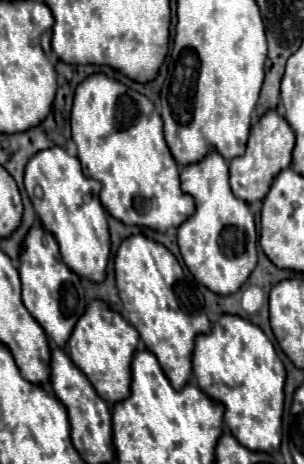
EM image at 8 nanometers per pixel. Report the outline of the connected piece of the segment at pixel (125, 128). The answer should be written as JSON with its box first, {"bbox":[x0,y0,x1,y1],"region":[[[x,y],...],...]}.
{"bbox":[70,72,194,232],"region":[[[96,72],[76,86],[70,126],[72,126],[72,138],[78,148],[78,160],[82,164],[82,170],[86,176],[102,184],[98,198],[114,218],[126,224],[148,226],[152,230],[164,232],[170,226],[178,228],[194,212],[192,196],[180,190],[178,164],[170,154],[168,144],[162,136],[162,118],[156,112],[154,104],[144,94],[106,76],[104,72]]]}

